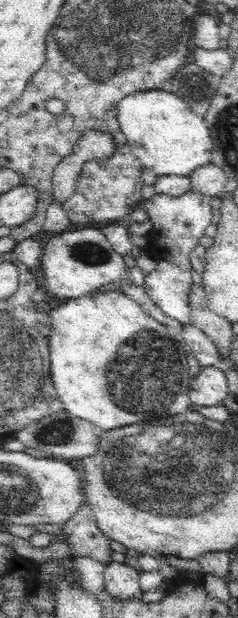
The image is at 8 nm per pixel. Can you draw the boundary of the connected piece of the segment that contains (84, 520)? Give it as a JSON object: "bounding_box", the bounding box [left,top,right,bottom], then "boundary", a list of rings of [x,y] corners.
{"bounding_box":[61,503,113,567],"boundary":[[[83,503],[82,507],[75,511],[75,515],[61,527],[61,535],[69,546],[70,560],[88,557],[98,561],[103,567],[113,562],[113,549],[111,540],[101,533],[96,526],[95,516]]]}

